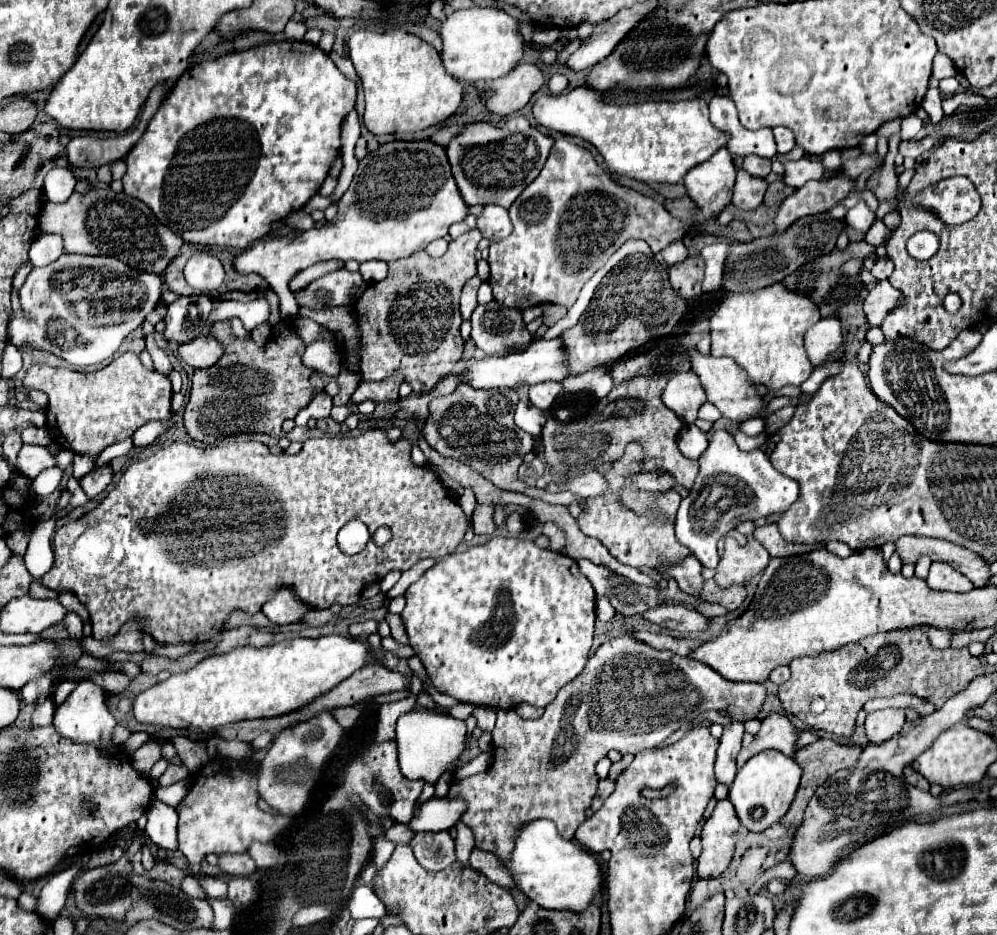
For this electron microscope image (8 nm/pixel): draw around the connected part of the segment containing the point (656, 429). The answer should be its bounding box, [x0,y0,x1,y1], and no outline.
[541,377,699,489]

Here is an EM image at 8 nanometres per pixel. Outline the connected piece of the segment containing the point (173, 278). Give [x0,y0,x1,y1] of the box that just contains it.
[163,253,193,295]

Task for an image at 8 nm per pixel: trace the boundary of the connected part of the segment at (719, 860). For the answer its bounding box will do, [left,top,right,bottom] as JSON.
[697,799,741,877]

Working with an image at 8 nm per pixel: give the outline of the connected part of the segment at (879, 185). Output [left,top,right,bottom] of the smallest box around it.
[867,147,897,199]

